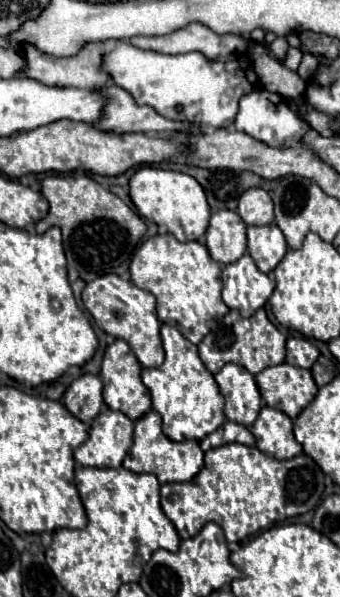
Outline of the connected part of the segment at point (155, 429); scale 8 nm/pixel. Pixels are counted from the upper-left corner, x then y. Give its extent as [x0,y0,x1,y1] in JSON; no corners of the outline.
[123,411,203,483]

